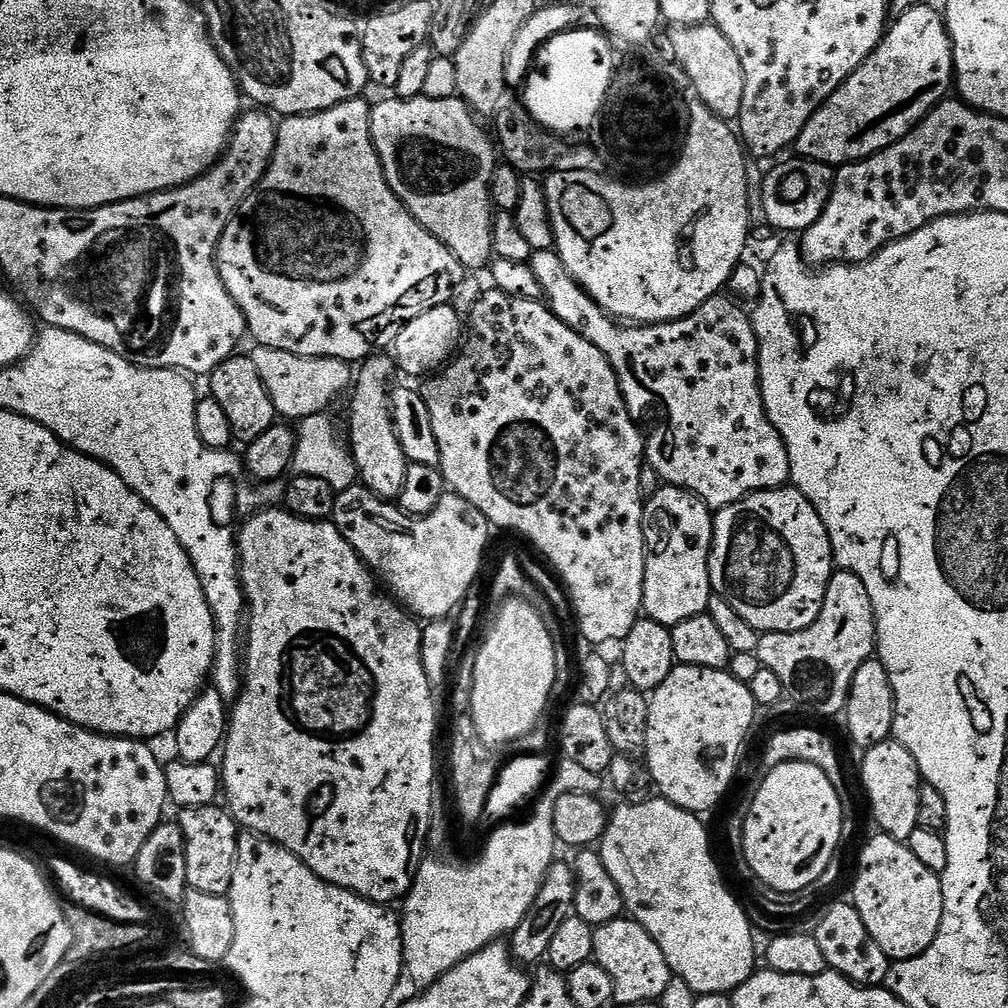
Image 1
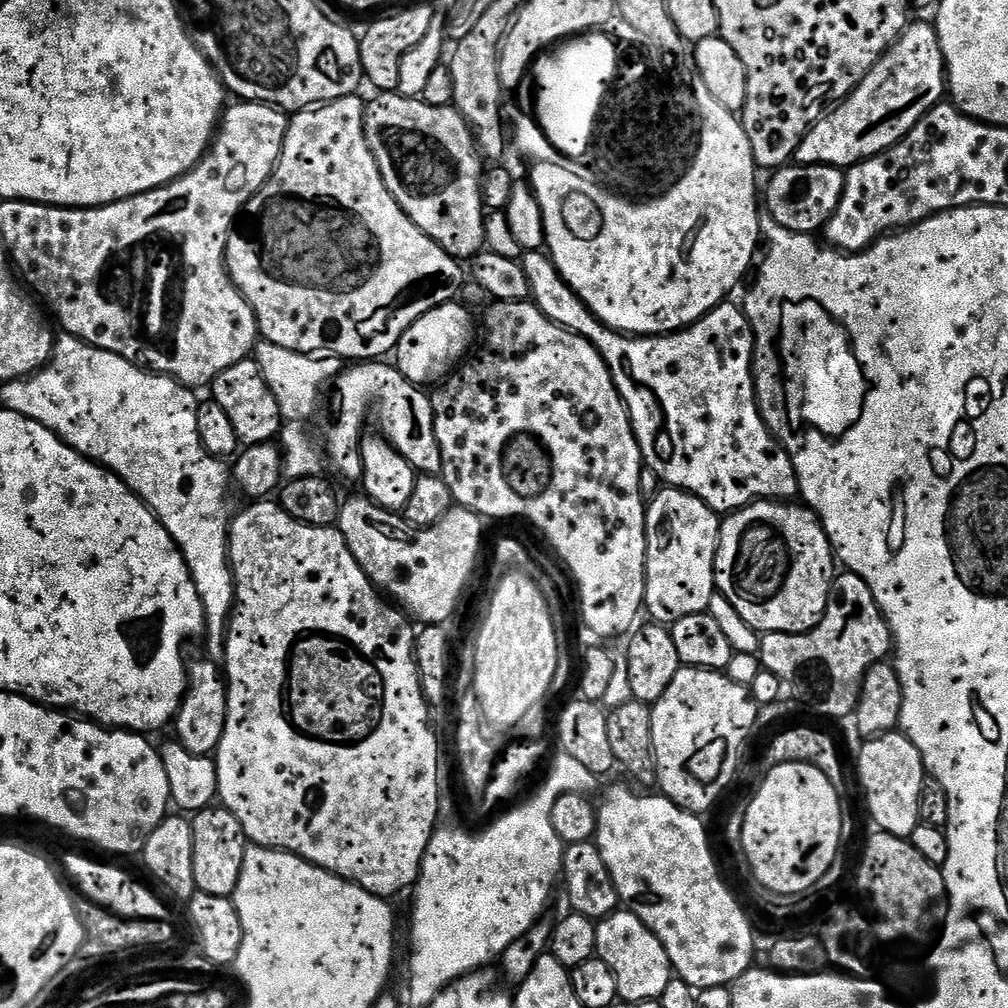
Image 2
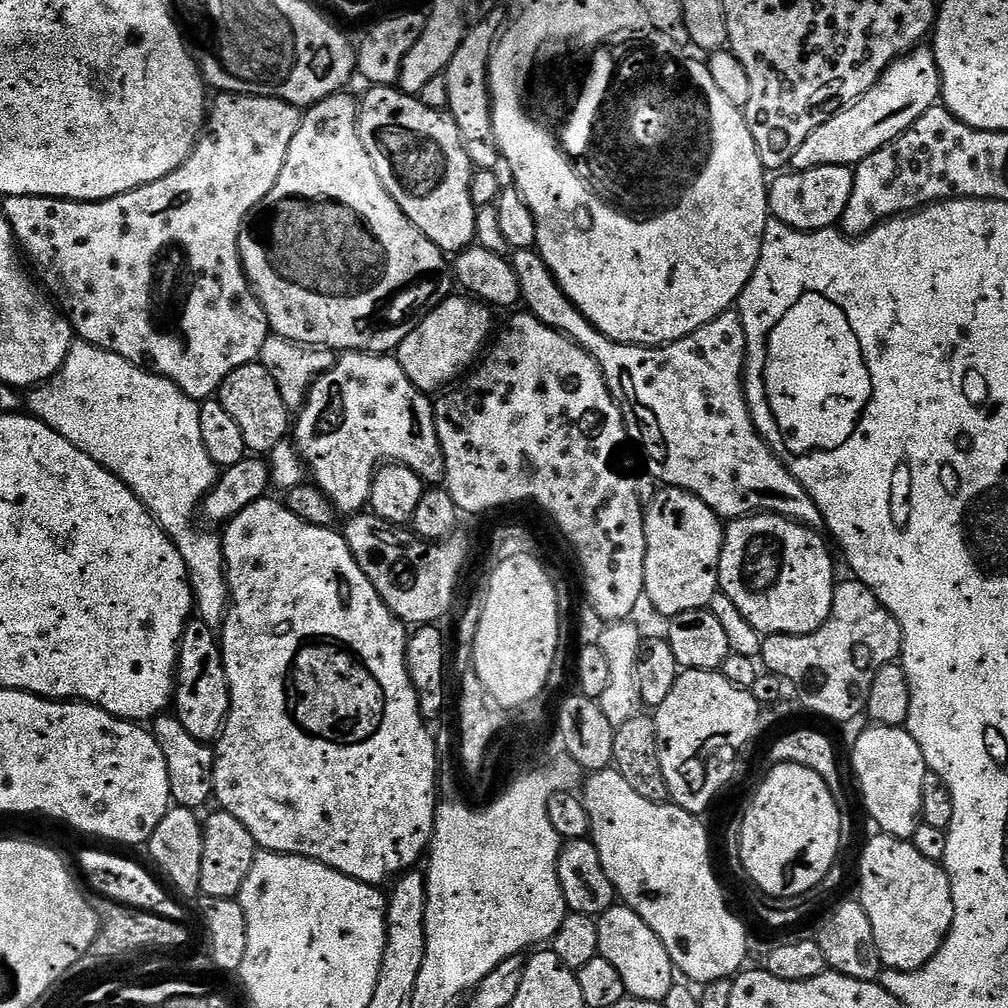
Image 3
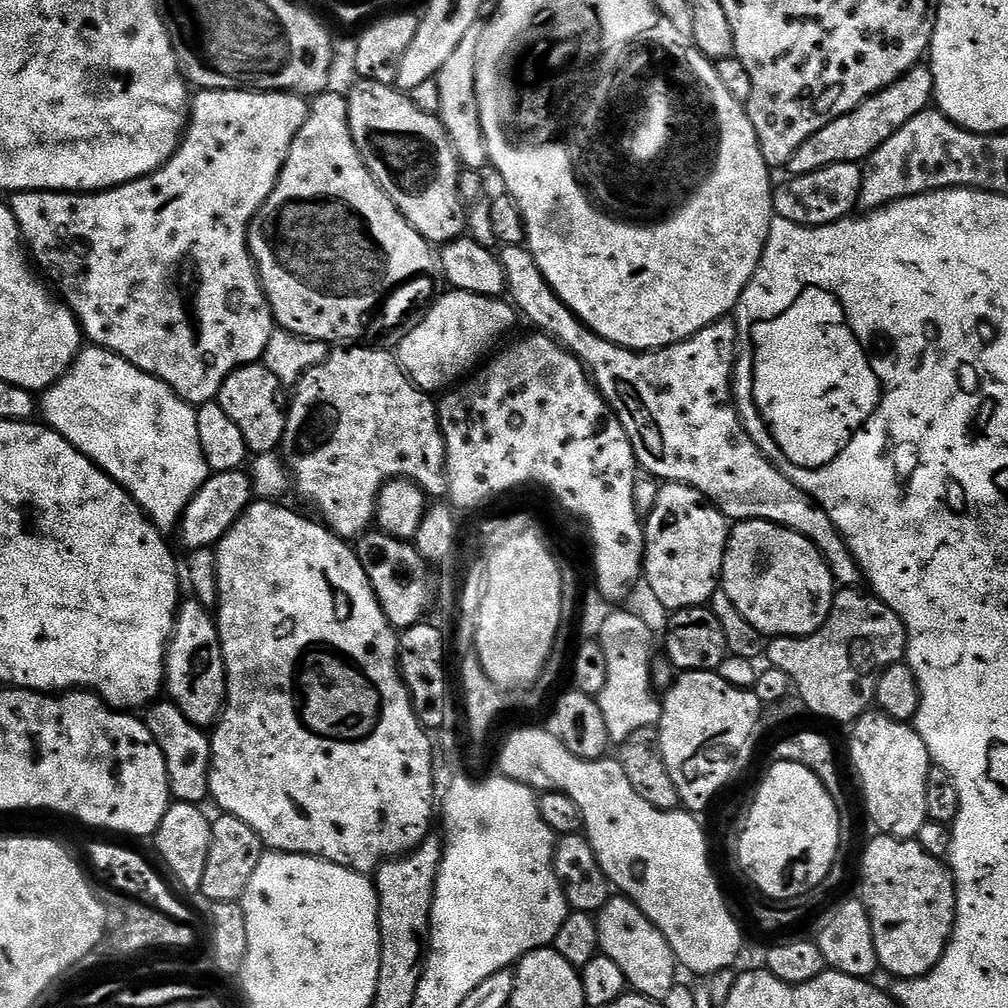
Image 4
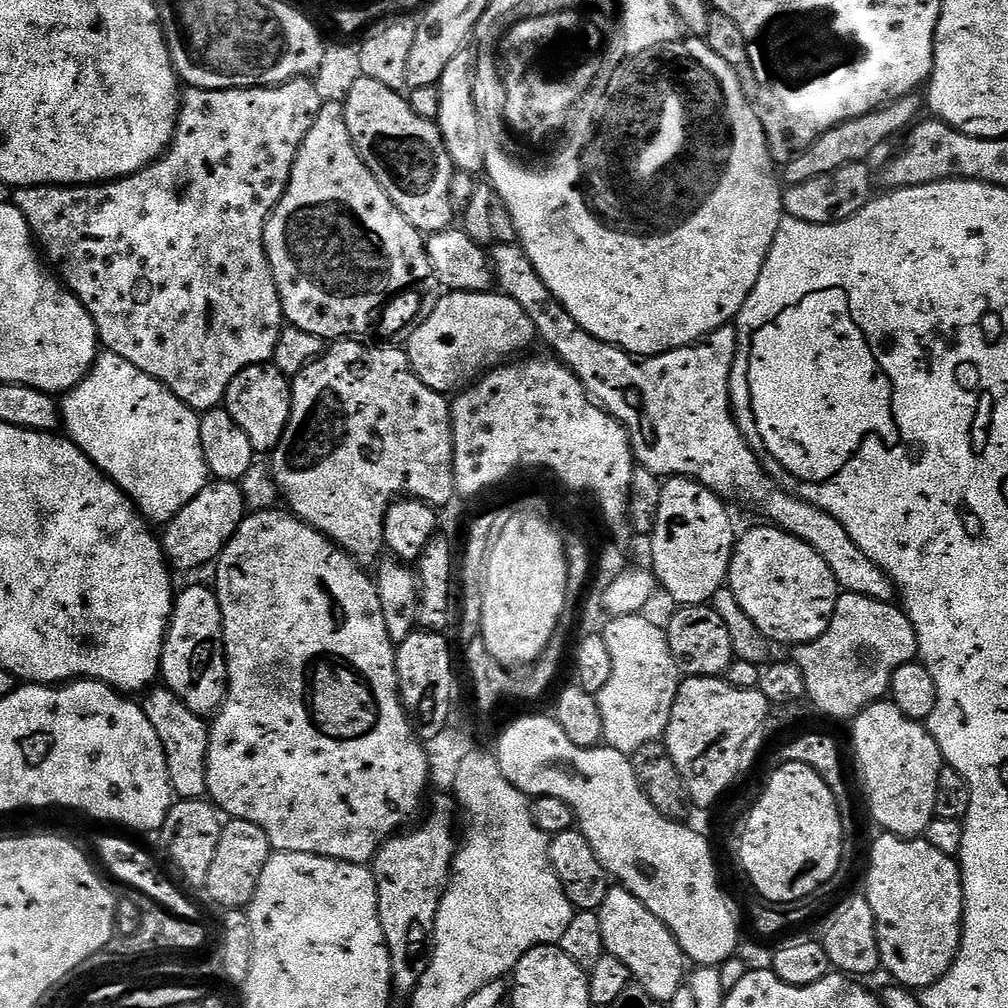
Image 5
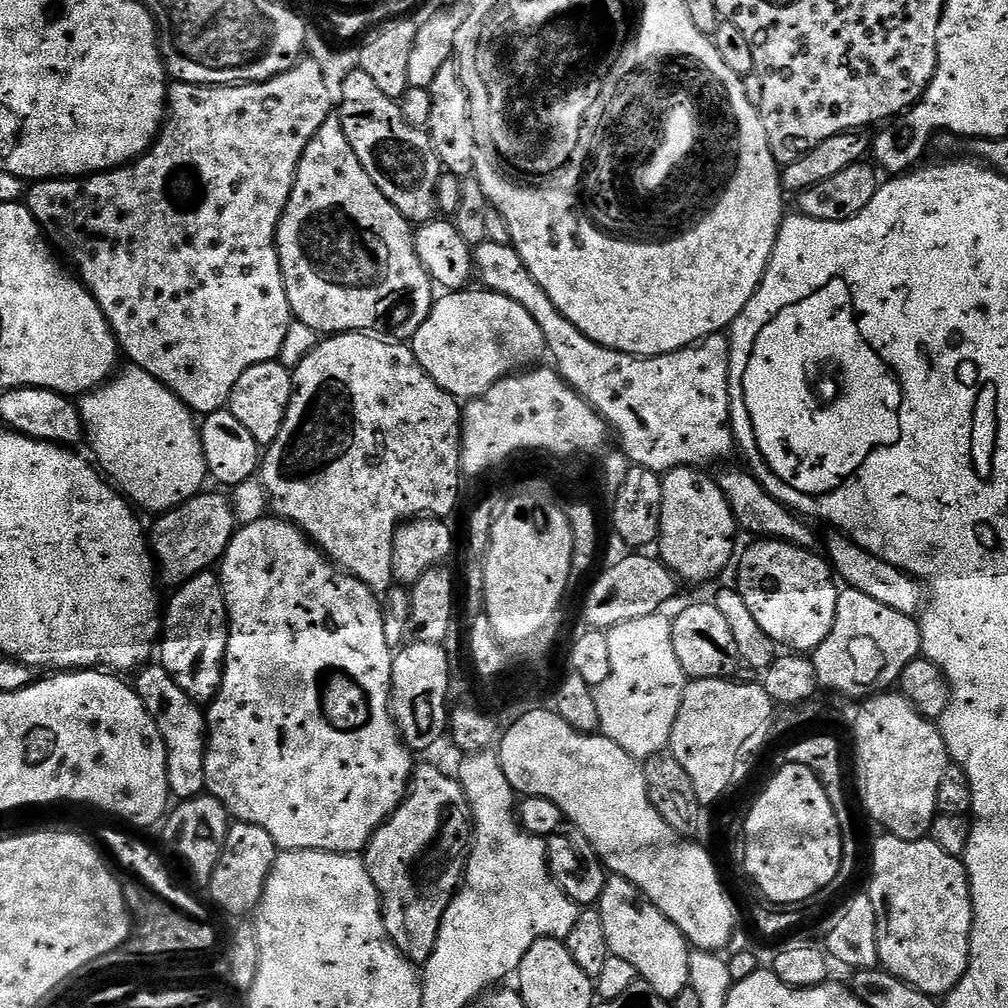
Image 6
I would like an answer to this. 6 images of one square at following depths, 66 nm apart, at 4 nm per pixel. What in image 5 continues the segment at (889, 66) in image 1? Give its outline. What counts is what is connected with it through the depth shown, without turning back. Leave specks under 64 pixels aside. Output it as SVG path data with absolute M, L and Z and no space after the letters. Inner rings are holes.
M915 95L905 96L903 100L888 104L885 108L877 108L876 111L865 116L859 116L854 120L847 120L844 124L822 134L801 156L795 156L792 161L783 165L783 183L790 185L810 182L810 178L830 174L834 170L846 167L847 164L859 164L867 161L869 159L867 156L875 148L882 147L891 136L898 135L900 131L903 133L921 115L919 112L920 108L922 112L922 104L921 101L919 104L916 99Z

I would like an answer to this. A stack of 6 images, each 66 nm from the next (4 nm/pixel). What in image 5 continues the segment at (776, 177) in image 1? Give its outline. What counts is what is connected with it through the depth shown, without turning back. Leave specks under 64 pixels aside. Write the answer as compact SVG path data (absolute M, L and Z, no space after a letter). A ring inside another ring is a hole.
M867 163L847 164L830 174L810 178L810 182L790 184L783 189L784 211L793 220L811 224L843 224L859 216L860 211L873 199L872 172Z

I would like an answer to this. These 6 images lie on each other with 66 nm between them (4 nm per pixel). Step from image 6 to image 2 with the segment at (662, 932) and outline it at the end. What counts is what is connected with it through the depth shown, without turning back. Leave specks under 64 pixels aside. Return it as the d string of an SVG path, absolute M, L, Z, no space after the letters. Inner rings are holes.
M617 910L614 914L610 914L606 919L597 923L596 956L602 962L606 962L606 966L610 966L614 979L618 981L618 994L623 1003L644 1004L647 1000L659 1001L662 990L666 990L666 986L674 978L672 963L662 946L662 942L658 942L656 935L634 913L627 910Z

